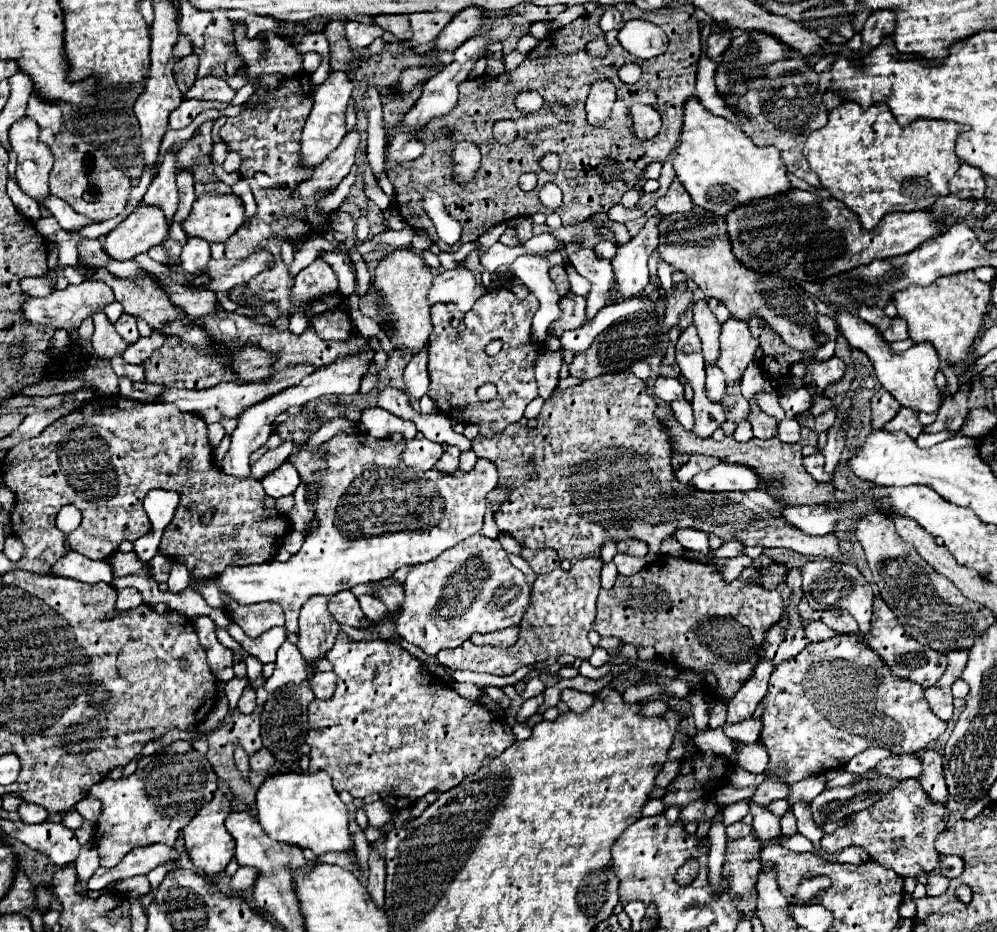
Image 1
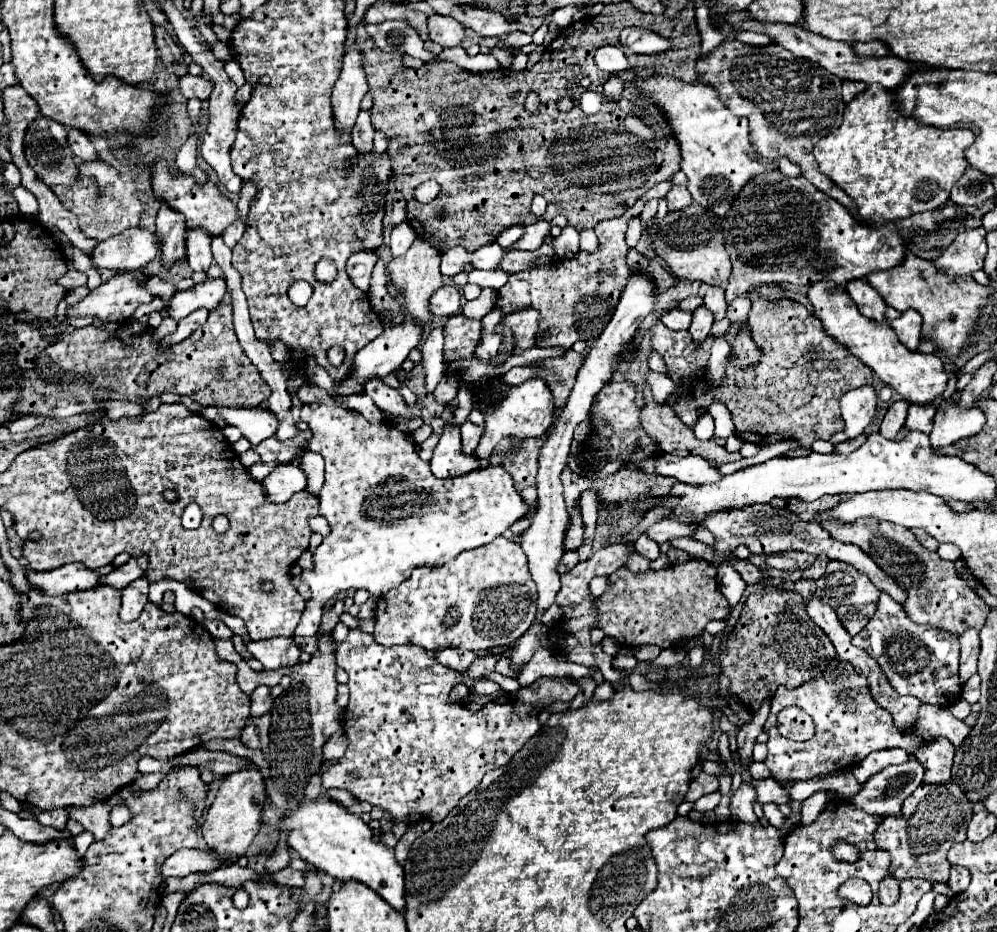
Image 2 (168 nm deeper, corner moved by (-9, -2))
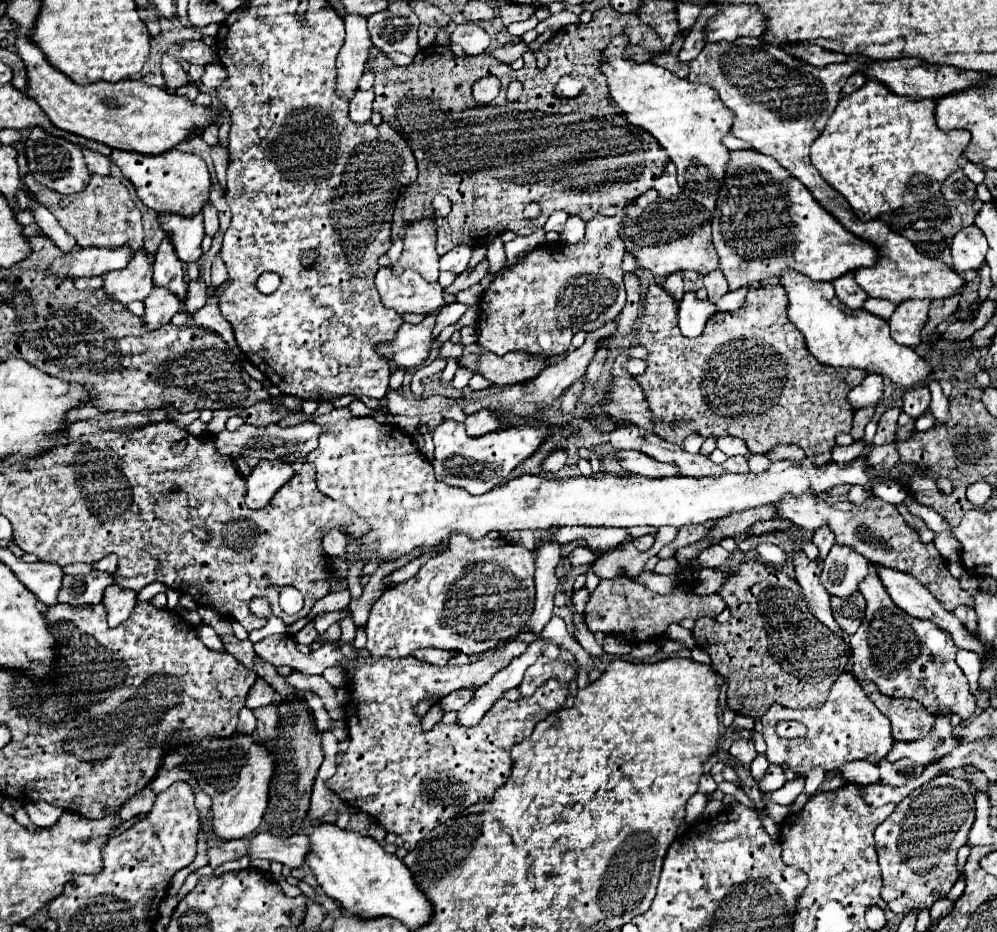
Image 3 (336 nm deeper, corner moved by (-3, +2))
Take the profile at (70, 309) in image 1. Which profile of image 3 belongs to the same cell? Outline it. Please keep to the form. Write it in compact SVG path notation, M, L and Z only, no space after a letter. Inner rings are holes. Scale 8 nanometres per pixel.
M137 250L125 270L113 270L105 274L103 288L109 298L121 304L145 300L153 290L153 268L143 250Z

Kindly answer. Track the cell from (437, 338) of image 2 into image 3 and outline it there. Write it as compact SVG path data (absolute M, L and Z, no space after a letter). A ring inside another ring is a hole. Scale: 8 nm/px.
M453 302L453 304L443 306L441 312L437 314L437 322L435 322L435 328L433 328L433 336L439 336L439 332L441 332L445 326L457 322L465 310L467 310L467 306L465 306L465 304L459 304L459 302Z

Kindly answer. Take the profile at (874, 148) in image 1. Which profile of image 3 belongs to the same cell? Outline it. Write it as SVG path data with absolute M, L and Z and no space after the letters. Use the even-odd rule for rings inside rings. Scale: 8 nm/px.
M867 80L859 90L841 98L835 112L827 120L825 130L813 142L813 166L819 170L823 180L827 180L827 184L831 184L851 204L853 212L863 222L873 220L883 212L913 206L919 200L931 198L935 192L939 192L943 180L959 168L957 160L961 158L963 148L969 144L971 134L967 130L939 130L933 108L933 98L905 98L893 94L877 80Z

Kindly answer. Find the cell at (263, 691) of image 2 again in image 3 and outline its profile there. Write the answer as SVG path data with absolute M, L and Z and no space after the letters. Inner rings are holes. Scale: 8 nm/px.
M257 678L257 682L251 686L249 690L249 696L247 696L247 708L255 710L259 706L267 706L273 702L273 696L275 696L275 690L263 680L263 678Z

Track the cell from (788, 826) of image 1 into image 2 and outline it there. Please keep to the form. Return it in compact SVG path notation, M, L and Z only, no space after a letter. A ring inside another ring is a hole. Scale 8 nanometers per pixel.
M819 790L813 796L809 796L801 808L801 824L811 824L819 816L819 812L823 810L825 804L827 804L827 792L825 790Z

